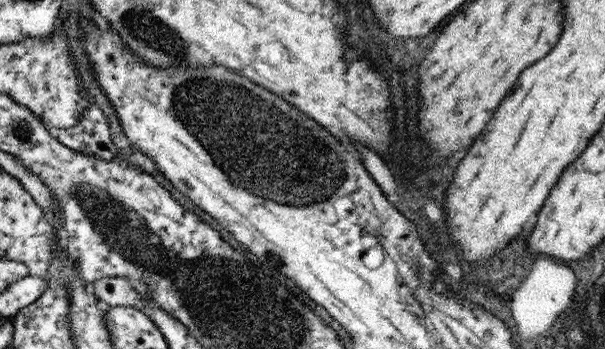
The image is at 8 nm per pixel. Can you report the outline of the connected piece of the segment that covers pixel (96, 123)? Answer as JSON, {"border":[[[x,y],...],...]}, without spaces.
{"border":[[[89,107],[84,110],[82,118],[76,126],[65,128],[59,133],[64,145],[98,157],[100,159],[114,159],[116,150],[114,141],[110,137],[110,121],[106,113],[98,107]]]}

